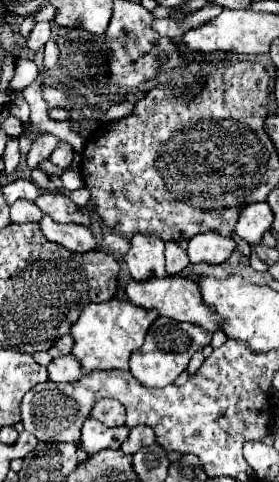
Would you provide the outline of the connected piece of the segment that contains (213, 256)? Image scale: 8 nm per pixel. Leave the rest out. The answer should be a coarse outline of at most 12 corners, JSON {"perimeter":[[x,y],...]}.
{"perimeter":[[212,231],[188,241],[190,263],[220,265],[236,243]]}

